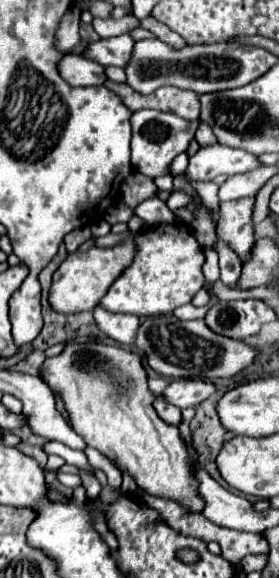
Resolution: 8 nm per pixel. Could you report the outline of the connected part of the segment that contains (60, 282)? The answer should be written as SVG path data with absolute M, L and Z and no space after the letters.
M125 241L125 243L111 247L111 249L93 247L85 253L81 253L81 251L71 253L59 265L59 269L53 273L53 283L49 289L49 305L53 307L53 311L65 313L65 315L73 315L73 313L81 313L81 311L93 311L97 307L99 299L111 287L111 283L131 263L133 253L135 253L133 241Z

